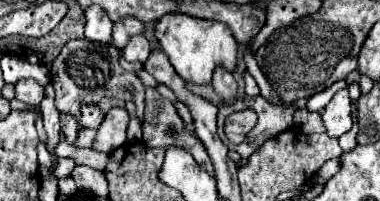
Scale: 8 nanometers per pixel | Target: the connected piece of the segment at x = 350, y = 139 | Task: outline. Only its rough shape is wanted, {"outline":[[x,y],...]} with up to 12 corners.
{"outline":[[352,101],[354,125],[338,139],[342,151],[350,151],[356,145],[360,133],[358,127],[358,101]]}

